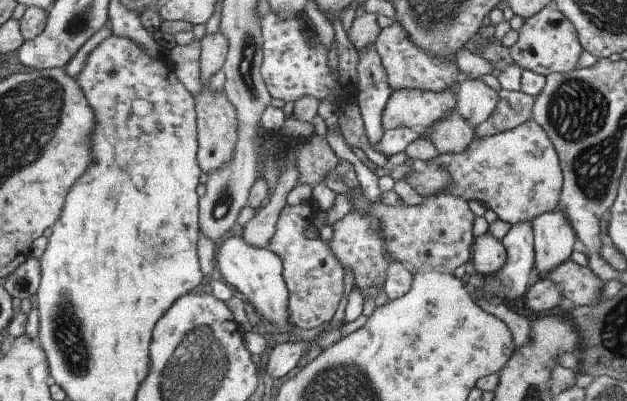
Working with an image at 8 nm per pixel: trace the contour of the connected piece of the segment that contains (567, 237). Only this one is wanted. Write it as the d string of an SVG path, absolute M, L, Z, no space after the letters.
M556 206L553 211L531 220L534 258L532 268L540 279L570 258L575 242L573 229L558 210Z

